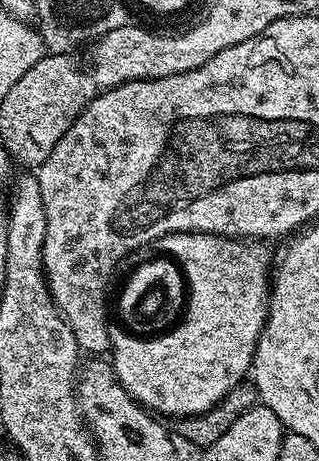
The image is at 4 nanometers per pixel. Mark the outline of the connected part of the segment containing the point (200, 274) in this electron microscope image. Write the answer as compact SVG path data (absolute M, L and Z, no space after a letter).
M198 231L165 235L159 239L159 246L164 251L173 251L173 255L185 263L185 271L189 271L189 283L193 283L189 323L185 323L177 335L157 339L157 343L137 343L137 339L125 339L125 335L109 331L113 371L125 392L150 413L161 417L202 415L224 404L225 398L236 392L250 374L257 342L269 315L271 263L269 267L269 251L265 248L268 246L257 241L229 239L226 235L204 235Z

